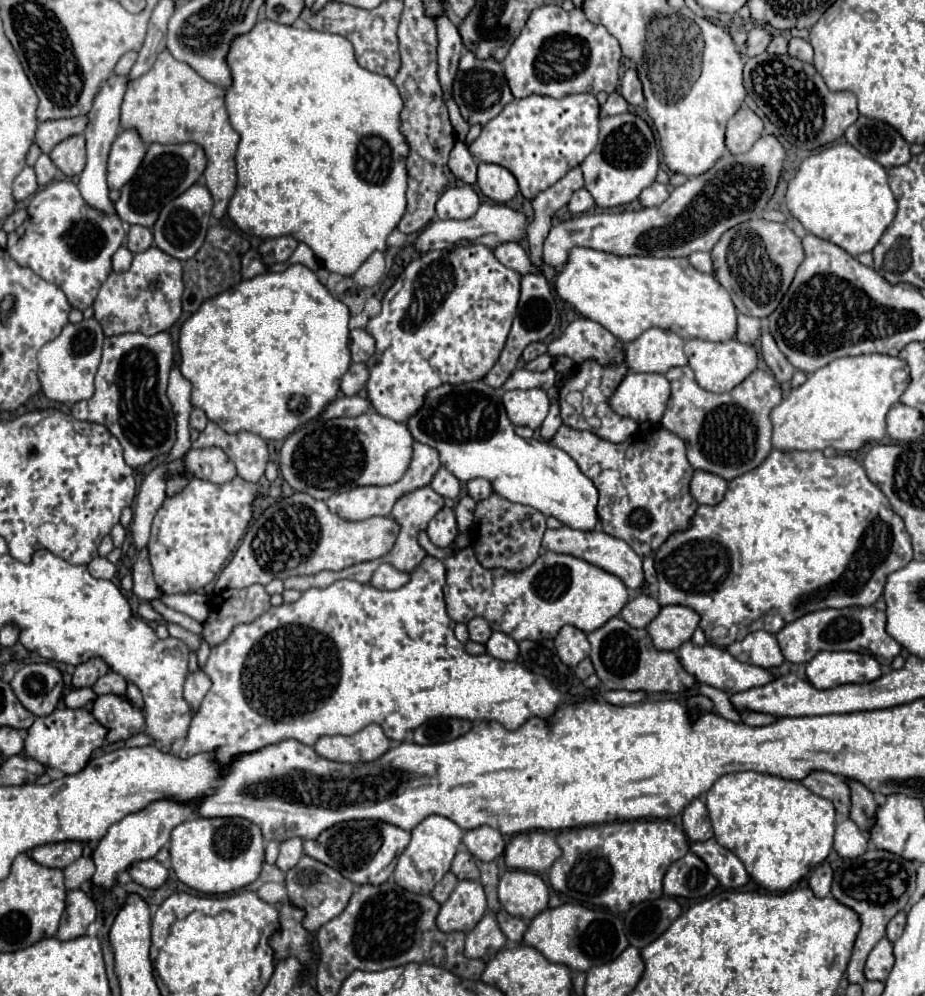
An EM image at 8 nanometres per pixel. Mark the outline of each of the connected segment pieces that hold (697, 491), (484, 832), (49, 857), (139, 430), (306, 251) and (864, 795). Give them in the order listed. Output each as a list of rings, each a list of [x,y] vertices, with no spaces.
[[[695,470],[689,482],[689,492],[699,504],[709,504],[709,506],[719,504],[723,500],[725,490],[727,490],[727,480],[705,470]]]
[[[479,826],[467,830],[463,836],[463,846],[481,862],[491,862],[505,850],[505,838],[499,830],[491,826]]]
[[[55,842],[37,846],[31,850],[31,858],[47,868],[67,868],[71,862],[75,862],[81,856],[83,848],[79,842]]]
[[[159,332],[153,336],[107,336],[103,344],[103,358],[95,374],[95,394],[89,400],[73,404],[71,416],[107,426],[109,432],[121,442],[125,462],[131,468],[145,466],[153,458],[167,454],[175,442],[175,418],[165,394],[171,366],[173,340],[169,332]]]
[[[299,244],[297,246],[297,250],[293,252],[293,256],[287,260],[289,264],[305,264],[307,268],[311,268],[311,270],[317,270],[319,268],[319,262],[317,262],[317,258],[315,258],[315,254],[313,254],[313,250],[307,246],[307,244]]]
[[[847,780],[849,788],[851,788],[851,810],[849,810],[849,818],[861,828],[861,830],[869,830],[875,822],[875,810],[877,810],[877,802],[873,800],[873,794],[855,780]]]

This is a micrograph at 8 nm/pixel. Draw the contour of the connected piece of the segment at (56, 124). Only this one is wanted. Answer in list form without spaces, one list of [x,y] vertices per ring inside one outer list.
[[[87,116],[41,122],[39,128],[37,128],[35,142],[41,146],[41,150],[45,154],[49,154],[53,150],[53,146],[59,144],[61,140],[65,140],[69,136],[75,136],[75,134],[83,134],[85,126],[87,126]]]

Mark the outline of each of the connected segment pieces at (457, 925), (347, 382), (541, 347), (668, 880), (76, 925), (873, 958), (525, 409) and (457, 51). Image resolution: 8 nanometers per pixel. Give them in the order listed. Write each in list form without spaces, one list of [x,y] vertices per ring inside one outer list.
[[[461,880],[451,892],[449,900],[441,906],[437,928],[441,932],[469,932],[485,916],[487,900],[483,886],[477,880]]]
[[[351,364],[349,370],[345,372],[345,376],[341,378],[341,392],[345,396],[359,394],[365,388],[367,378],[369,378],[369,372],[367,372],[365,364]]]
[[[533,342],[533,344],[529,344],[529,346],[523,350],[523,360],[525,360],[525,362],[535,360],[537,356],[541,356],[541,354],[545,354],[545,352],[547,352],[547,346],[545,346],[543,342]]]
[[[687,854],[675,860],[663,878],[663,894],[665,896],[683,896],[683,898],[705,898],[717,886],[715,876],[707,870],[705,862],[695,856]]]
[[[81,890],[67,892],[67,908],[65,908],[65,914],[61,918],[61,926],[55,938],[73,940],[73,938],[83,936],[87,926],[95,920],[95,912],[97,912],[95,904],[85,892]]]
[[[883,938],[875,944],[875,948],[869,952],[867,956],[867,964],[865,964],[865,978],[867,980],[885,980],[887,974],[891,972],[893,968],[893,962],[895,962],[895,956],[893,956],[893,944]]]
[[[541,388],[505,392],[503,404],[515,426],[529,426],[533,430],[541,426],[549,412],[549,398]]]
[[[447,16],[435,18],[435,20],[437,20],[435,24],[437,24],[438,38],[438,77],[441,88],[443,88],[445,102],[447,102],[451,98],[451,84],[453,84],[457,64],[459,64],[459,58],[463,52],[463,42],[461,42],[461,36],[457,32],[457,26],[451,24]]]

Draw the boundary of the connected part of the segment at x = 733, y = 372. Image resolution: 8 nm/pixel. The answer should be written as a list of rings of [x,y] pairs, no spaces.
[[[687,340],[685,354],[689,358],[689,368],[695,372],[697,384],[709,392],[729,392],[757,368],[755,348],[741,344],[739,340],[729,340],[729,342]]]

